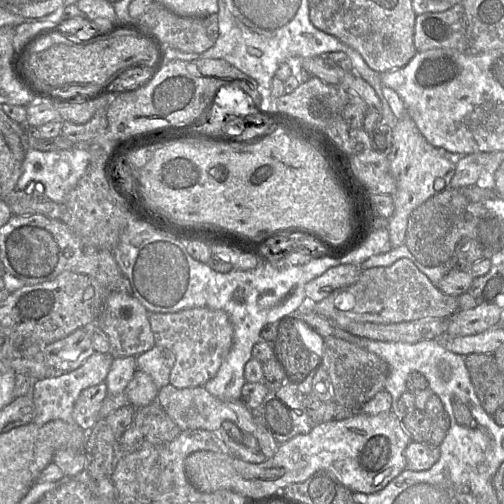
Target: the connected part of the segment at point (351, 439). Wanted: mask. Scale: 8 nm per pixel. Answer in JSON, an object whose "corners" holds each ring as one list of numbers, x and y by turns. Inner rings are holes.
{"corners":[[355,412,341,421,316,423,310,432,279,444,272,458,260,464,211,451,197,451,184,462,189,482,199,491,230,490,249,497,261,497,287,485,306,481,318,471,329,471,349,490,373,494,382,490,406,469,404,451,411,438,392,412,366,415]]}

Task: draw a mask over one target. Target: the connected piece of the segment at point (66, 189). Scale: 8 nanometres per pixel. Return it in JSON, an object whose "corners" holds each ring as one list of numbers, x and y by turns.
{"corners":[[30,148,22,163,22,175,20,176,15,191,32,193,30,183,41,183,44,194,54,202,64,204,66,195,76,186,85,173,91,160,88,150,69,149,58,151,39,151]]}

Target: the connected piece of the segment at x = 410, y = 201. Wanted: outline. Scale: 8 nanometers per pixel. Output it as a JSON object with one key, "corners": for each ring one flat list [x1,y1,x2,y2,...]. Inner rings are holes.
{"corners":[[409,114,399,119,393,128,393,146,388,159,390,172,396,180,396,191,392,195,394,212,388,219,388,231,392,248,396,248,405,243,408,219,413,210,450,187,456,164,425,139]]}

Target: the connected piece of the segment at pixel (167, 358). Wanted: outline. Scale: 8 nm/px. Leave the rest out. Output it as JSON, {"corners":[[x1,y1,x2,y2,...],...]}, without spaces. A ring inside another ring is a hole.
{"corners":[[155,344,150,350,136,356,136,370,148,374,160,390,170,384,175,360,175,354,170,349]]}

